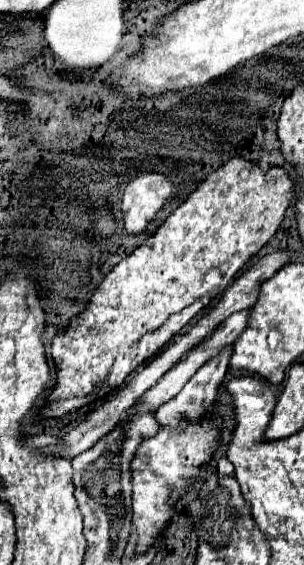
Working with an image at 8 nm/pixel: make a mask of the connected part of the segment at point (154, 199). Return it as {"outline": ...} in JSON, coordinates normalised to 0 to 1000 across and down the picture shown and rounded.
{"outline":[[[467,308],[421,322],[401,347],[401,382],[421,414],[480,407],[487,389],[572,347],[586,333],[533,308]]]}

